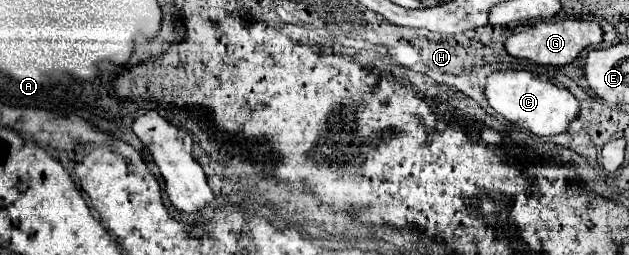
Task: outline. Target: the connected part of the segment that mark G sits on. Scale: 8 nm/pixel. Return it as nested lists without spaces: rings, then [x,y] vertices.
[[[566,19],[556,23],[540,21],[534,25],[524,25],[514,29],[514,33],[506,39],[506,51],[516,59],[526,59],[538,65],[566,65],[572,63],[582,49],[598,45],[600,41],[602,41],[602,29],[598,23],[578,21],[578,19]]]

